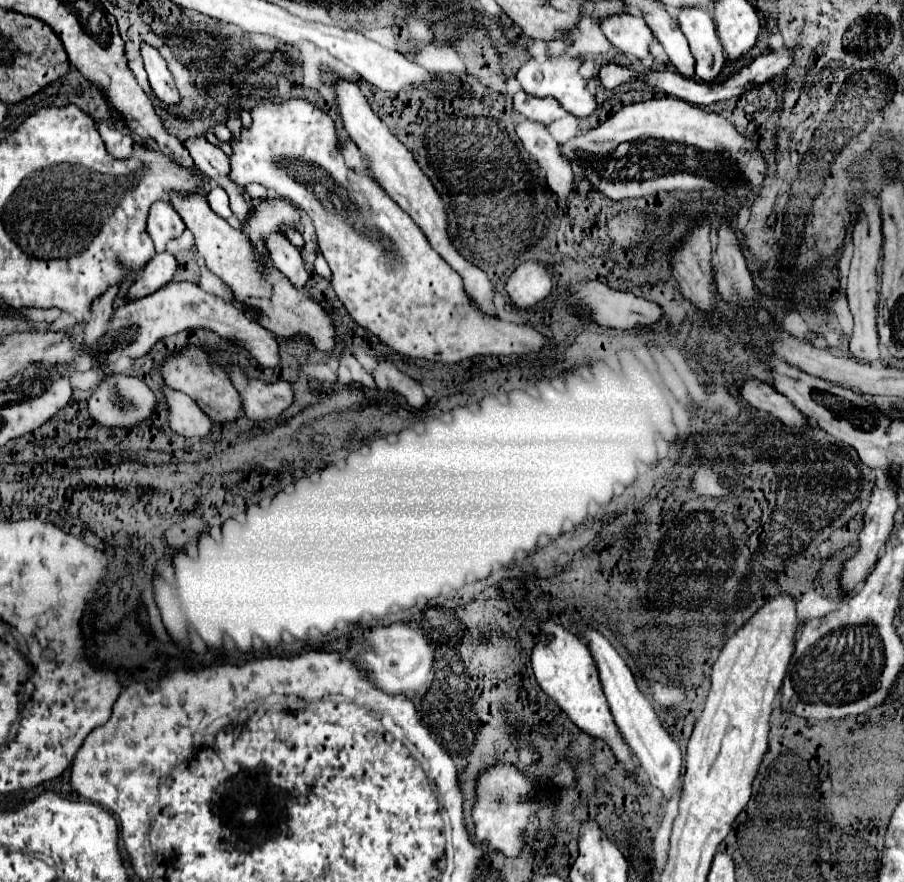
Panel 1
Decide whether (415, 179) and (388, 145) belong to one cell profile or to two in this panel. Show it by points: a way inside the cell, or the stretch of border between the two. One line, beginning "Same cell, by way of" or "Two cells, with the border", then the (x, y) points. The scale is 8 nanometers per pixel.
Same cell, by way of (400, 163)

